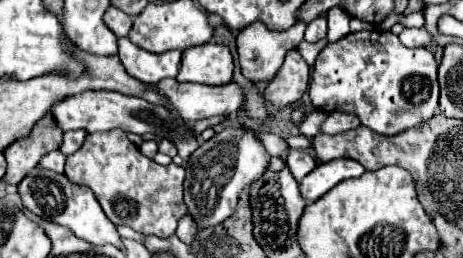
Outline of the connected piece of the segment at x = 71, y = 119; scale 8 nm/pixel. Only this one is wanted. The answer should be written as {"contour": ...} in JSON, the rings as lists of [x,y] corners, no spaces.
{"contour":[[[84,91],[80,95],[72,95],[60,103],[56,103],[52,107],[52,115],[54,121],[64,129],[84,129],[88,133],[96,133],[96,131],[110,131],[110,129],[122,129],[128,133],[154,133],[158,135],[158,139],[168,139],[176,145],[178,155],[186,161],[198,147],[198,135],[182,121],[182,117],[174,115],[172,111],[168,111],[162,105],[154,105],[148,103],[146,99],[140,97],[128,97],[116,91]]]}

